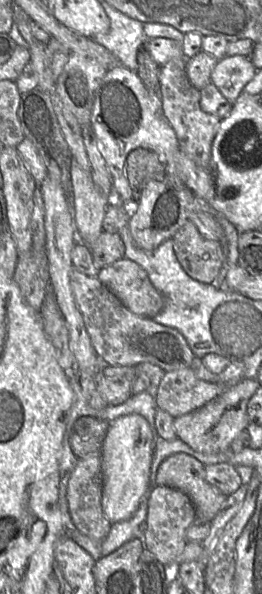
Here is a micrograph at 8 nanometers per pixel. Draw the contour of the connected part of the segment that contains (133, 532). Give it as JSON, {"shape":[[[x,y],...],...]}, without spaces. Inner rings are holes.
{"shape":[[[143,499],[138,510],[130,519],[112,524],[108,536],[103,540],[102,556],[112,553],[133,538],[141,538],[139,525],[146,522],[147,513],[147,501]]]}

